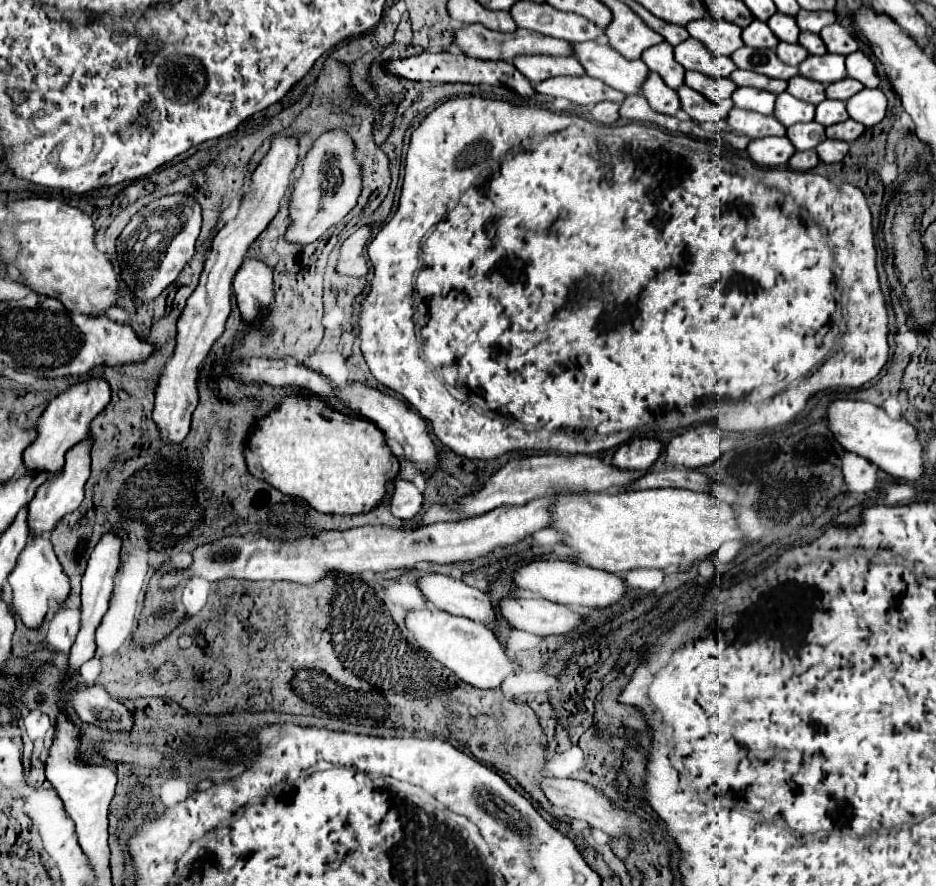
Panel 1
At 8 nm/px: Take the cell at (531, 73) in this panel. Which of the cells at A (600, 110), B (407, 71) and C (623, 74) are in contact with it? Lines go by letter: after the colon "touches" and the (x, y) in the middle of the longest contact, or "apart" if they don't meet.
A: apart
B: touches (521, 73)
C: touches (579, 63)

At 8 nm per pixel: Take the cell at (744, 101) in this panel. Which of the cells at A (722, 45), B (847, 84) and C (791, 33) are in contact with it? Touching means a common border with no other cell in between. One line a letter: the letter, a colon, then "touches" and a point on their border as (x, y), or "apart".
A: apart
B: apart
C: apart

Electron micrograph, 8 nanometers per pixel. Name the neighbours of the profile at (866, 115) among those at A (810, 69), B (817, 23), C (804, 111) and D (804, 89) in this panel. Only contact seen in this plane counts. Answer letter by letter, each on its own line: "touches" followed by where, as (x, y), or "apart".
A: apart
B: apart
C: apart
D: apart

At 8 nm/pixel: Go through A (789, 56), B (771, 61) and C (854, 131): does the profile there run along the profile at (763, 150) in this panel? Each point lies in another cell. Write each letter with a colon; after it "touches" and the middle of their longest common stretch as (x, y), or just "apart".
A: apart
B: apart
C: apart

